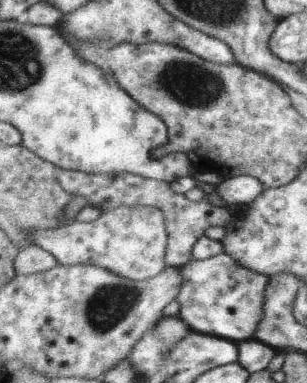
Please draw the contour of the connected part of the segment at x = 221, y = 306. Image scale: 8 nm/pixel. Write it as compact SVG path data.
M228 253L196 260L173 268L181 274L179 291L174 301L180 305L179 317L190 330L207 335L218 335L236 343L253 338L255 326L265 308L265 286L268 276L246 268Z

